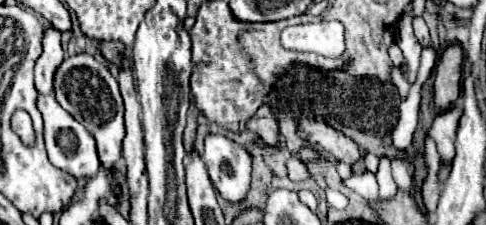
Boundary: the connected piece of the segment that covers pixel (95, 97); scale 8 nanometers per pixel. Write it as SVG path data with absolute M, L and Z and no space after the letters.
M88 52L66 56L54 76L54 96L56 102L94 136L100 162L106 168L116 166L124 138L124 104L118 80L110 74L110 70Z

